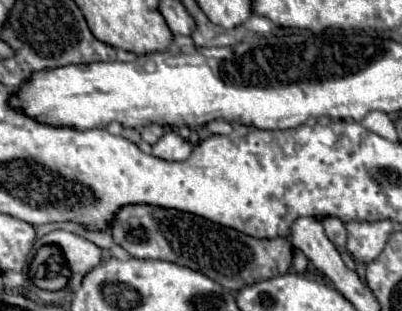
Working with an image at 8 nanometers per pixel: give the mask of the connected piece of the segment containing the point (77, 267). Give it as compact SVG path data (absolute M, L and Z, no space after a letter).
M52 231L52 233L44 235L40 239L40 243L42 245L46 245L46 243L58 245L62 249L68 265L70 265L70 271L74 275L86 275L102 259L102 249L100 247L96 247L92 241L88 241L80 235L68 233L68 231Z

